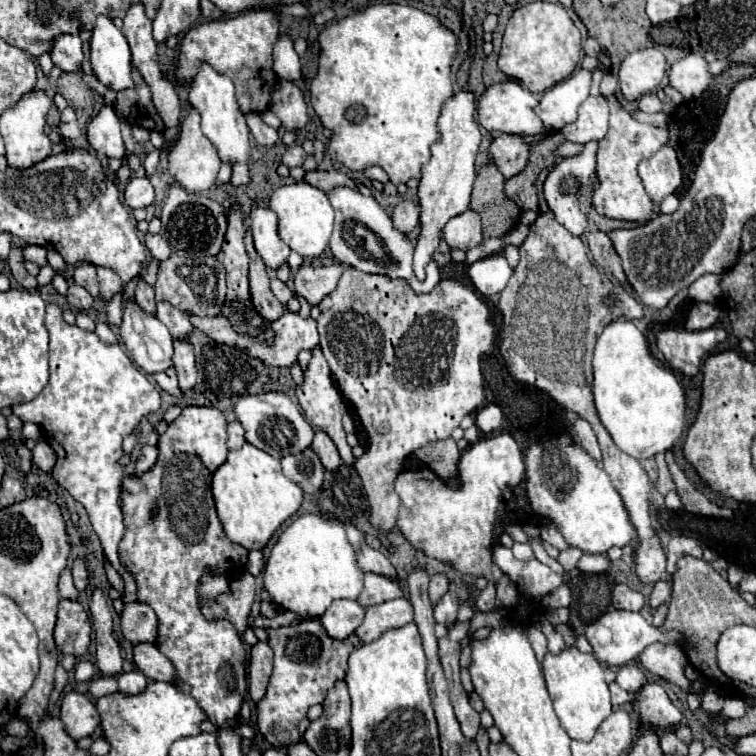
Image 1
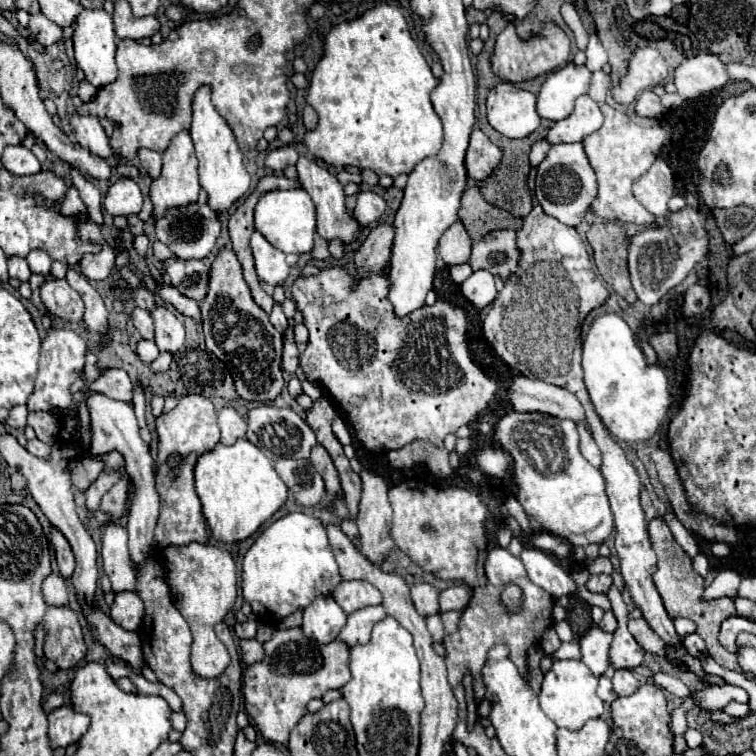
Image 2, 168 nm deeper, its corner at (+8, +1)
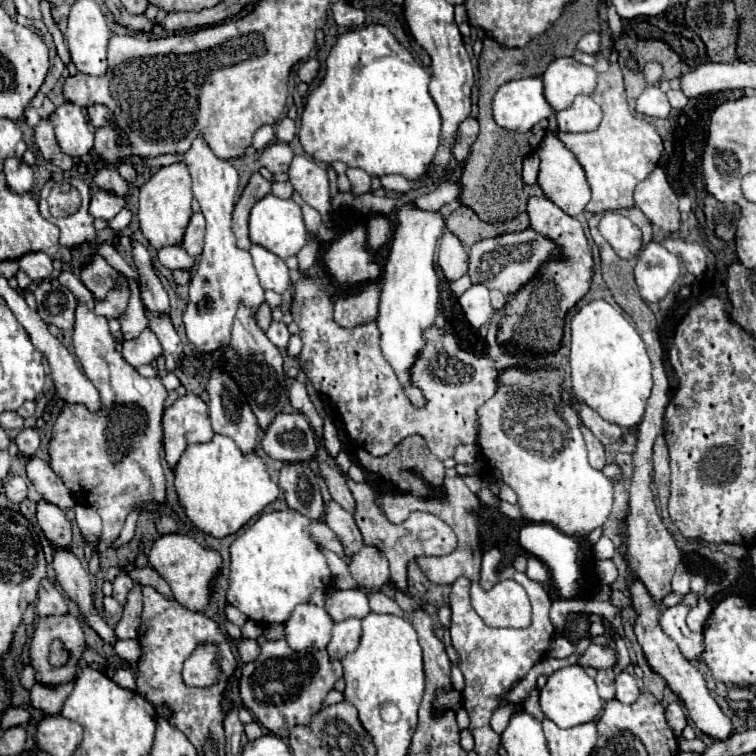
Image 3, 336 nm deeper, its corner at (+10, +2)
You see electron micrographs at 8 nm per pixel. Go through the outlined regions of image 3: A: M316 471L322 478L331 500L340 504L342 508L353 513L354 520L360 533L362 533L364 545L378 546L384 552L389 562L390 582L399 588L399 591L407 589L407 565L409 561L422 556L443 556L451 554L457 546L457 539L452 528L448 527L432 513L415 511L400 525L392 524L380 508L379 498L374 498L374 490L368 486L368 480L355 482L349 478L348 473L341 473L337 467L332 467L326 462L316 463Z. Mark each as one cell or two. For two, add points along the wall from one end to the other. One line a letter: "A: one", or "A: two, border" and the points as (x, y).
A: two, border (343, 473), (343, 478), (354, 501), (353, 513)

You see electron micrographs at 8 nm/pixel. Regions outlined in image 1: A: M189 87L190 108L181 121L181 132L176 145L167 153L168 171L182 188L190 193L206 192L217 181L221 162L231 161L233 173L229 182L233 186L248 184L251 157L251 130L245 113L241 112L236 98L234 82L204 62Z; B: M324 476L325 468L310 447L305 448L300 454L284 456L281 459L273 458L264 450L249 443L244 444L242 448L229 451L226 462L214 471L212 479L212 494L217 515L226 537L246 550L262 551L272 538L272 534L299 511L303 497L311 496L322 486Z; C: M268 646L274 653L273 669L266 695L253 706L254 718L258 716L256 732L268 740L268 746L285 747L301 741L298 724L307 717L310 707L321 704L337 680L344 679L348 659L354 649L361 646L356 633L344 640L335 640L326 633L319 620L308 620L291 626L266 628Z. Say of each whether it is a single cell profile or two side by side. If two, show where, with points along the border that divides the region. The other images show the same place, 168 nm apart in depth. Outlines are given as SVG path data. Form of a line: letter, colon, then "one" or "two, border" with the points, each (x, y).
A: two, border (190, 105), (200, 115), (201, 132), (217, 150), (221, 161)
B: two, border (281, 459), (280, 467), (282, 472), (306, 495)
C: one

